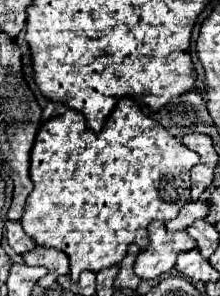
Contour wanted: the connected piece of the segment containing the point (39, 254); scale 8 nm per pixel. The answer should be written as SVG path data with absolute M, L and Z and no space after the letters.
M36 247L22 255L26 265L44 265L49 271L59 275L69 274L69 259L60 251L52 247Z

